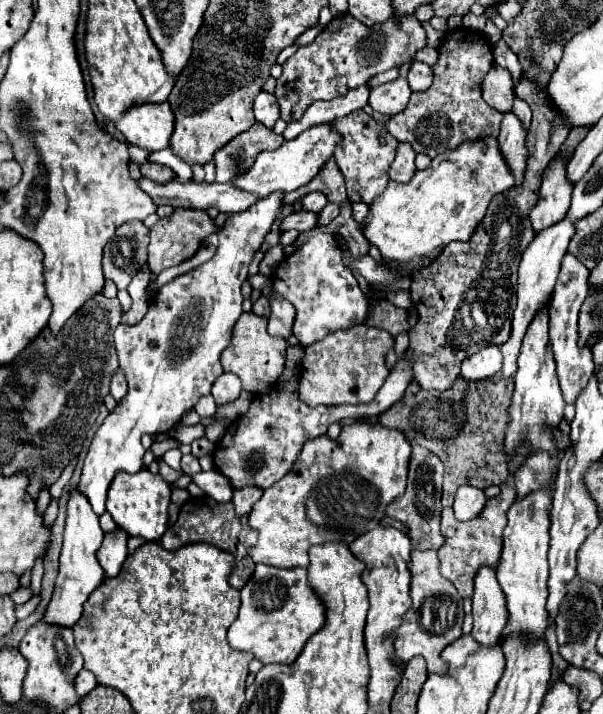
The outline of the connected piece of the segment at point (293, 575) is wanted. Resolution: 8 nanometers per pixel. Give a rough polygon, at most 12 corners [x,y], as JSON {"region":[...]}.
{"region":[[257,564],[227,632],[291,664],[325,610],[305,568]]}

